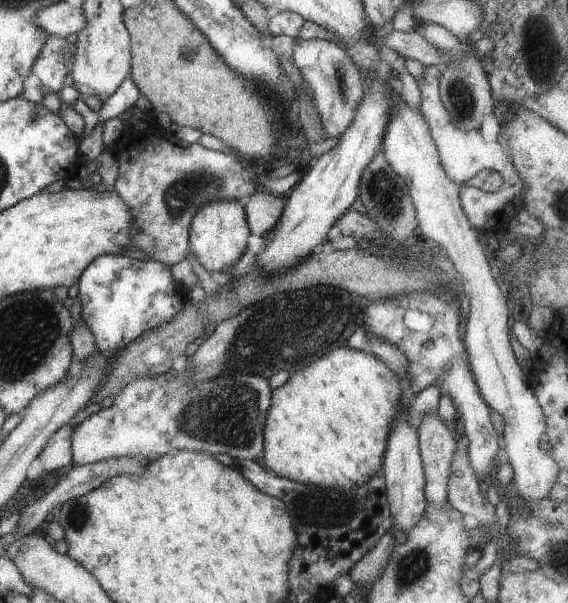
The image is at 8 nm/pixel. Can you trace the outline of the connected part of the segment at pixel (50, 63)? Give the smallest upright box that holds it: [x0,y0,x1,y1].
[31,35,70,93]

